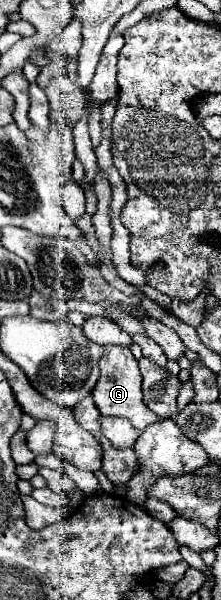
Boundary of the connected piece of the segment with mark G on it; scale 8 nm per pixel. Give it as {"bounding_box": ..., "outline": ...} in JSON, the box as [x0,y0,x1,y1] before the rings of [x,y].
{"bounding_box":[93,346,161,432],"outline":[[[105,346],[105,354],[101,356],[99,370],[101,370],[101,376],[99,376],[99,382],[93,390],[93,398],[95,398],[95,404],[97,404],[97,408],[103,416],[127,418],[133,424],[133,428],[139,430],[139,432],[161,420],[143,402],[141,372],[139,372],[137,360],[133,358],[129,348],[125,348],[125,346]]]}

